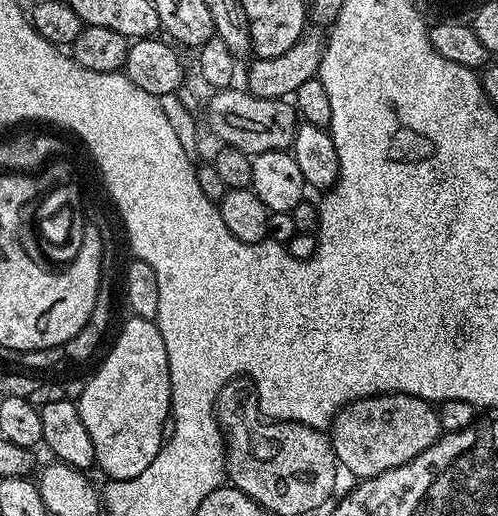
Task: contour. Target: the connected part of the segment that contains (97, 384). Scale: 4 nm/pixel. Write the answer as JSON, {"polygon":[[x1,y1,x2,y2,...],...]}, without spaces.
{"polygon":[[130,316,129,322,121,329,117,342,109,349,105,362,97,369,93,378,85,382,85,390,77,401,77,410,81,412,83,427,91,435,91,444,95,447,96,468,102,469,106,478,115,481,135,479,151,467,151,459,159,455,162,447,163,421,171,415,169,396,169,360,167,347,163,347,163,335,153,321,142,317]]}

